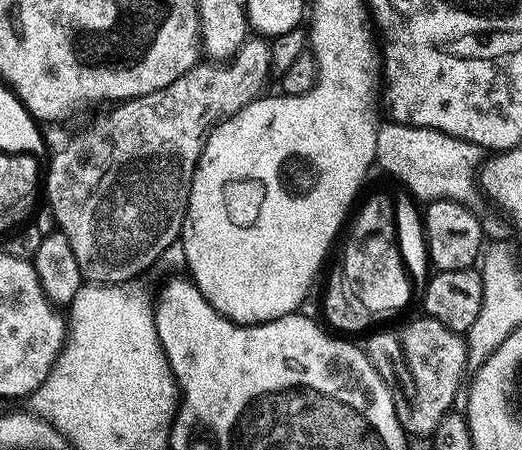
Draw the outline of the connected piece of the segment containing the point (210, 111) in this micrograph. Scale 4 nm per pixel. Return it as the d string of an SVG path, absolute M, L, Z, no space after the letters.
M248 38L242 46L235 51L235 55L226 62L200 62L191 68L177 82L169 82L161 90L153 90L144 96L135 96L132 100L125 100L114 105L112 112L107 112L104 116L99 116L88 128L83 128L55 157L51 160L51 165L45 168L45 184L47 180L47 200L51 212L55 215L55 223L58 231L63 232L73 246L73 254L77 254L77 264L81 266L81 274L84 281L93 284L117 284L126 285L126 280L139 275L145 271L150 264L155 264L160 259L166 257L169 246L173 246L183 234L183 223L187 213L187 203L191 193L191 183L195 167L199 165L199 159L203 153L203 144L207 140L207 135L223 120L227 120L233 114L240 112L245 106L249 106L253 101L260 99L264 95L263 87L267 84L267 79L273 76L271 64L271 45L263 38Z

